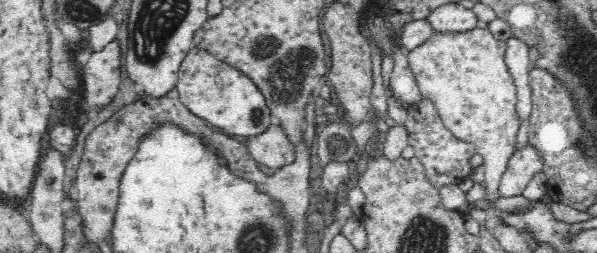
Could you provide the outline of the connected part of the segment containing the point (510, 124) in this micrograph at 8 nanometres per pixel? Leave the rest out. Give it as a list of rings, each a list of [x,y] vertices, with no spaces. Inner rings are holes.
[[[479,25],[472,31],[465,34],[441,35],[433,34],[423,45],[417,49],[406,52],[406,56],[415,74],[417,85],[420,88],[424,99],[433,102],[436,114],[440,117],[442,124],[457,139],[468,141],[475,144],[476,153],[482,155],[484,161],[481,165],[472,167],[469,178],[472,183],[481,183],[487,188],[487,195],[483,200],[487,202],[499,199],[497,189],[503,172],[511,154],[515,151],[517,145],[517,131],[521,125],[521,116],[517,111],[518,89],[515,85],[509,66],[505,62],[505,53],[507,51],[507,42],[493,37],[493,33],[485,26]]]

